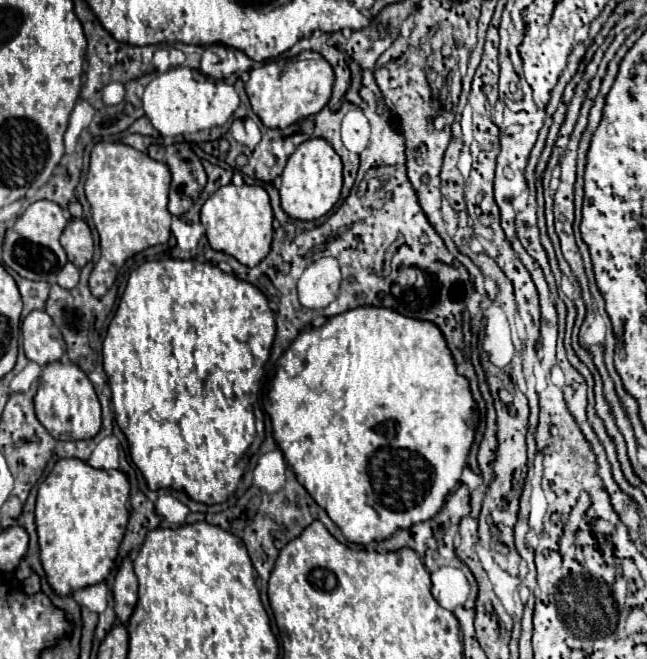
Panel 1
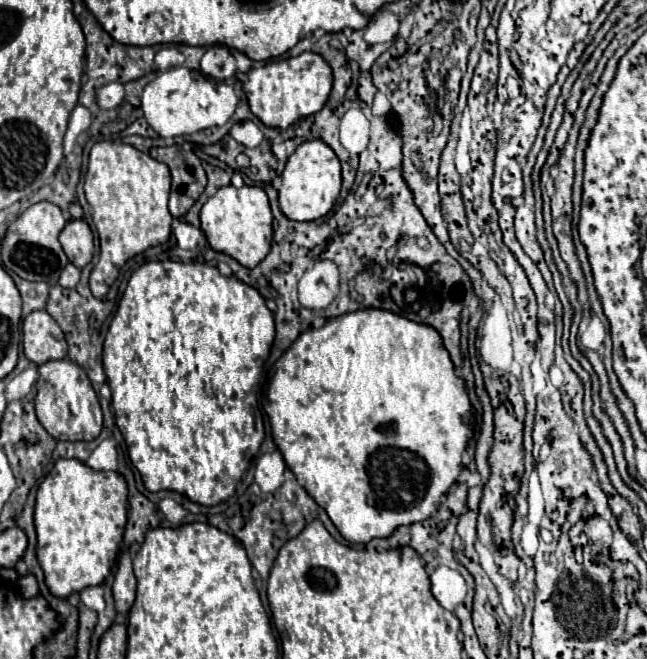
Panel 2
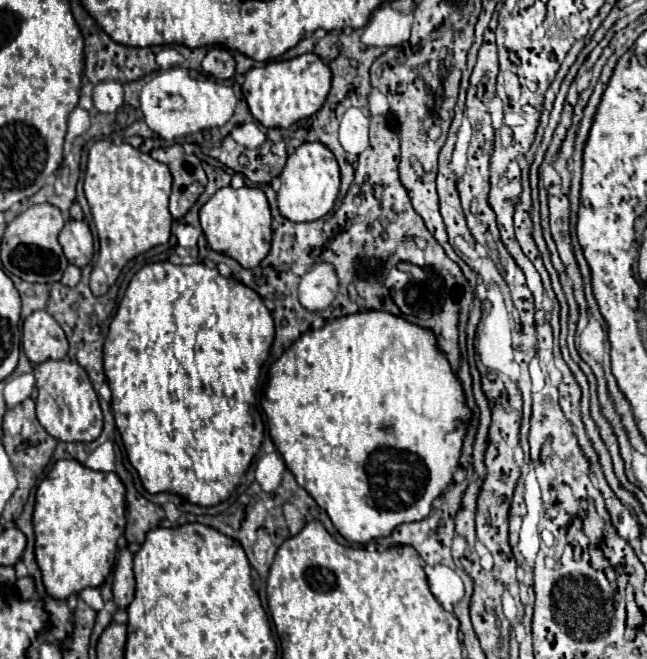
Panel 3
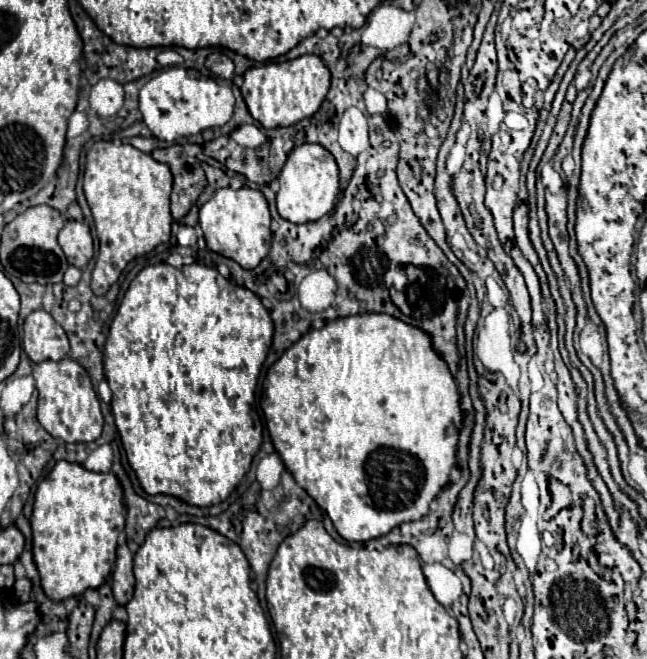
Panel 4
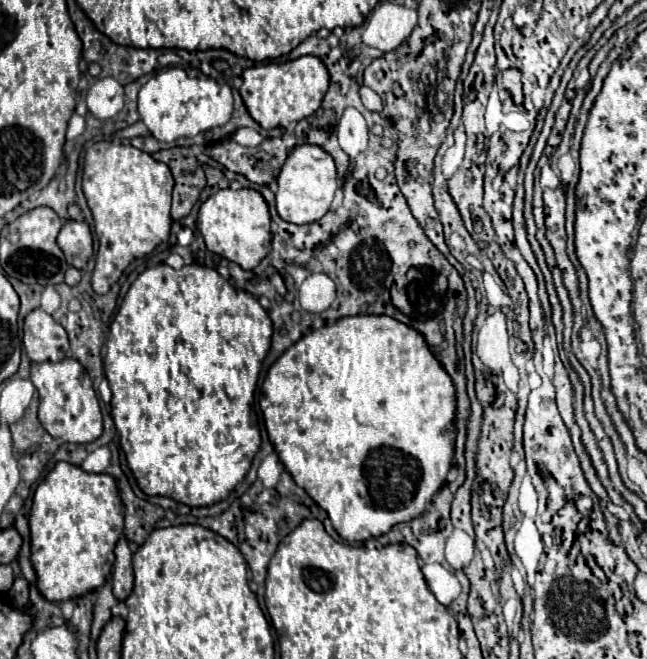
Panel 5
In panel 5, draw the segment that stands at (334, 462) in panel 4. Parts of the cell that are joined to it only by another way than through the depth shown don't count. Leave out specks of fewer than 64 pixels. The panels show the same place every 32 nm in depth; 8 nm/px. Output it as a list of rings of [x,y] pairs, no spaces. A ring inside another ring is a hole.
[[[346,316],[340,318],[332,324],[326,324],[320,330],[312,330],[310,334],[302,336],[296,344],[292,344],[268,370],[268,376],[262,384],[264,396],[260,398],[260,410],[264,414],[264,424],[270,436],[270,442],[288,470],[288,474],[294,478],[300,488],[308,492],[308,496],[326,510],[328,518],[332,520],[334,530],[348,542],[356,540],[368,540],[372,536],[386,534],[394,524],[408,522],[412,518],[418,518],[426,504],[430,502],[432,494],[440,490],[440,486],[446,480],[446,474],[452,466],[452,444],[456,436],[456,426],[454,426],[454,412],[456,412],[456,402],[454,402],[454,384],[450,376],[440,368],[440,362],[428,352],[428,344],[424,344],[424,338],[414,330],[408,328],[406,324],[392,320],[390,316]]]

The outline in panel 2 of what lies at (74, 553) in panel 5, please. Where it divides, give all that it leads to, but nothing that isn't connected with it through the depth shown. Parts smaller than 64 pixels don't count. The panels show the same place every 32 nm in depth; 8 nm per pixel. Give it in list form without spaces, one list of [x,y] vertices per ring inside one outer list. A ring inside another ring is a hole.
[[[58,460],[44,482],[38,486],[36,508],[34,508],[34,526],[38,534],[36,556],[40,568],[44,570],[44,582],[56,598],[68,598],[74,592],[80,592],[86,586],[98,586],[106,580],[116,564],[118,546],[124,536],[126,512],[128,512],[128,488],[124,478],[118,472],[96,472],[82,464],[80,460]]]

